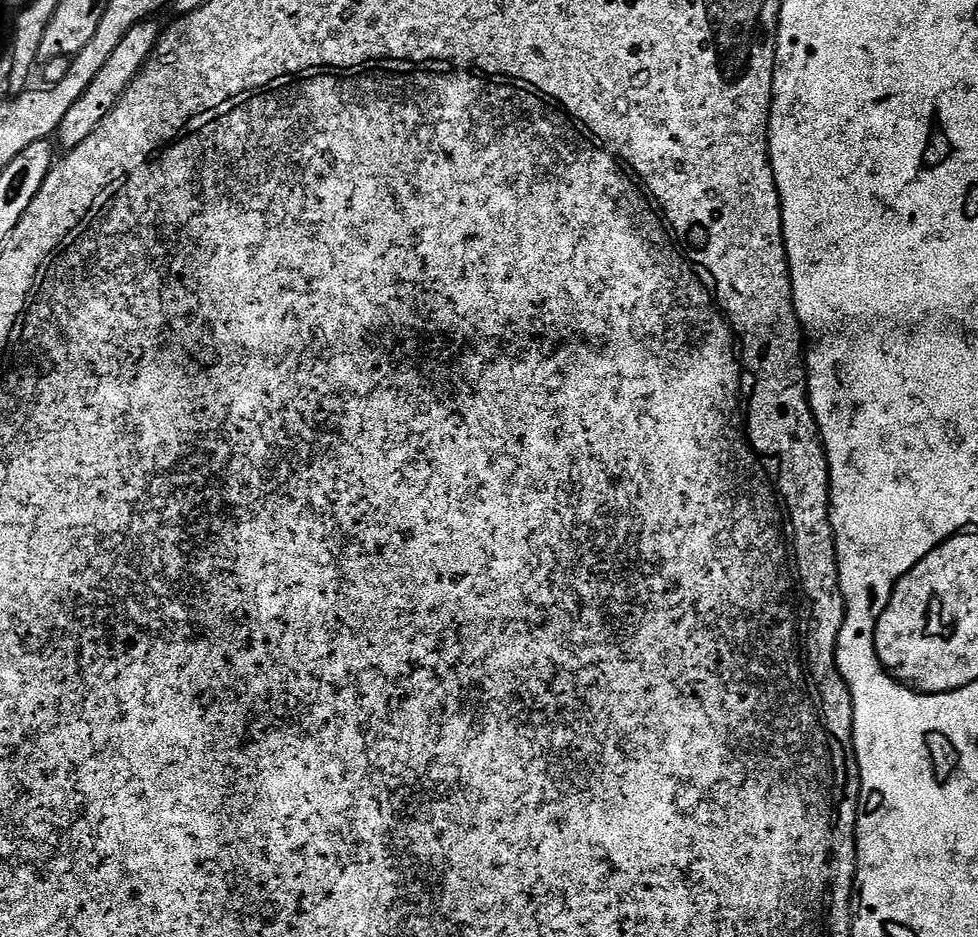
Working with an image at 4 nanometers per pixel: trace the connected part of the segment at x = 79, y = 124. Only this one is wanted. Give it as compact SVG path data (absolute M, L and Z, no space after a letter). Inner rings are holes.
M141 22L133 26L130 34L126 34L126 38L122 38L122 42L118 42L118 47L114 49L114 54L110 54L106 66L102 66L98 78L94 78L94 82L90 82L86 94L82 94L82 98L78 98L78 102L74 102L74 106L70 106L70 111L66 114L66 118L62 118L60 128L55 134L58 144L60 140L61 149L67 150L80 146L100 125L102 118L106 118L106 114L112 112L112 107L120 101L132 79L144 69L144 65L152 57L156 43L160 41L162 31L161 25L152 23L156 22Z

